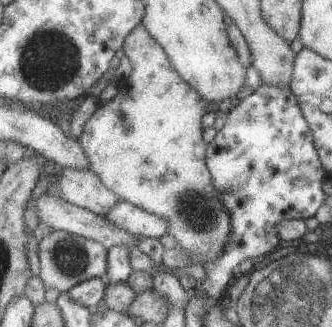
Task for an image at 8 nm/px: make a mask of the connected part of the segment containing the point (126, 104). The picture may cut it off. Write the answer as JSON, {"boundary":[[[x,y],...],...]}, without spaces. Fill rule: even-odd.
{"boundary":[[[143,22],[127,36],[123,50],[133,65],[131,75],[116,82],[118,94],[112,100],[98,104],[96,111],[88,118],[80,138],[88,152],[90,169],[122,201],[166,218],[167,233],[176,240],[177,246],[186,250],[190,256],[202,256],[208,264],[220,258],[232,228],[230,214],[226,212],[220,194],[212,184],[213,178],[205,159],[207,144],[203,139],[202,117],[208,112],[217,111],[218,105],[204,100],[180,78],[164,48],[152,38]]]}

